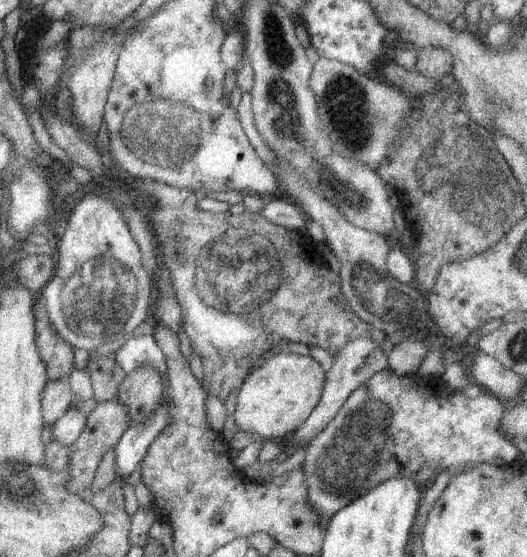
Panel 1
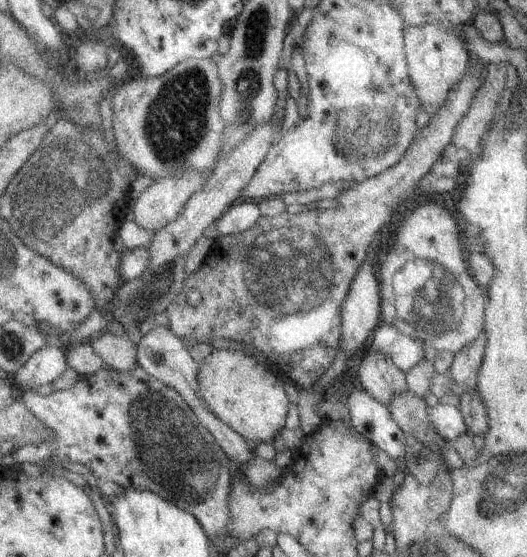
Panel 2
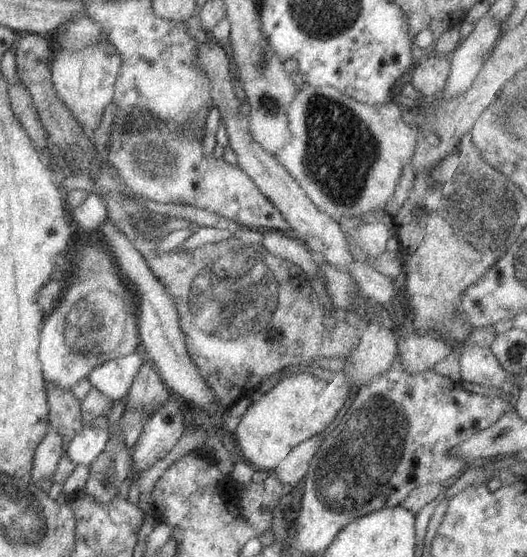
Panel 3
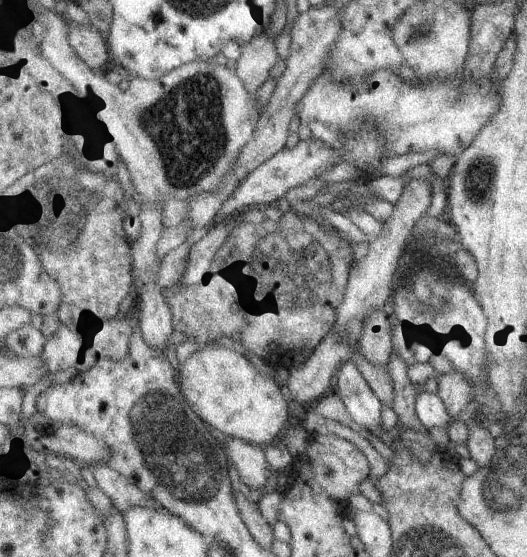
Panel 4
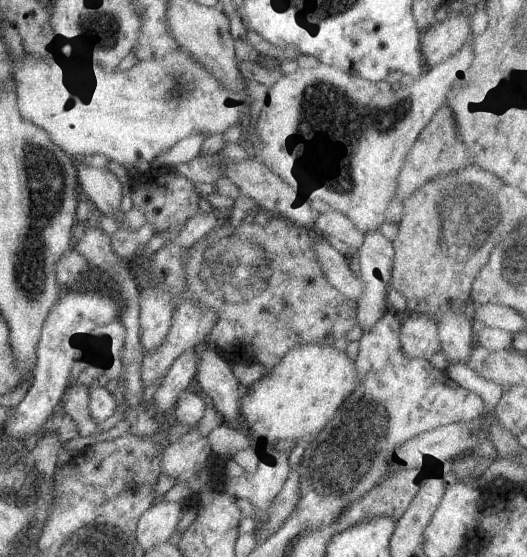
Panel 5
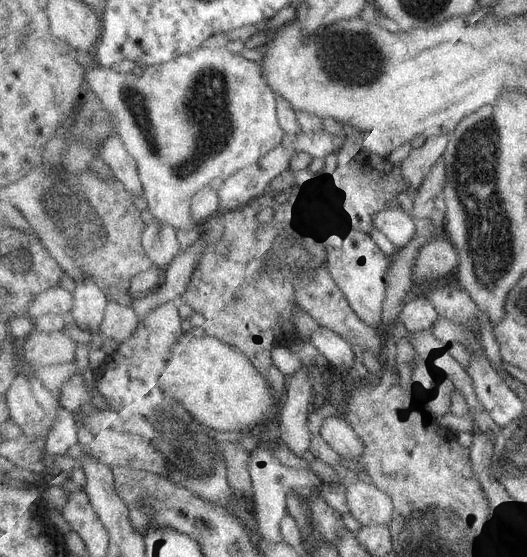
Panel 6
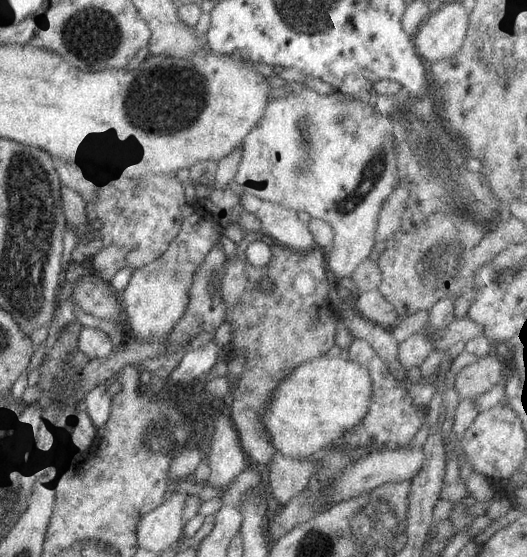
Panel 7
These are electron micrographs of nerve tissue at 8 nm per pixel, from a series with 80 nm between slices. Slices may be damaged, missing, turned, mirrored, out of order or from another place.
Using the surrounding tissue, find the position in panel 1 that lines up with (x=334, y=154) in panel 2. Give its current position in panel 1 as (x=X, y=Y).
(x=192, y=154)

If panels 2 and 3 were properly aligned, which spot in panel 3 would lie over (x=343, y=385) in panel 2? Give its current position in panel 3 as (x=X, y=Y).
(x=181, y=413)

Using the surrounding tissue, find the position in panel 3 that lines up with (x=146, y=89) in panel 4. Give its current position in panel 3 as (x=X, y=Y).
(x=374, y=114)

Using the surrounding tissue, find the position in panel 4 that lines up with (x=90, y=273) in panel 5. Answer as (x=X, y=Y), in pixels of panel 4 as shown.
(x=436, y=273)

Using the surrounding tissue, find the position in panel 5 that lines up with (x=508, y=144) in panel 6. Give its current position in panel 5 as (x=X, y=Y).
(x=6, y=165)

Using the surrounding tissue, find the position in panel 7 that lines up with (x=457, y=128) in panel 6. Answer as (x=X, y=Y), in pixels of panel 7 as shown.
(x=53, y=161)

